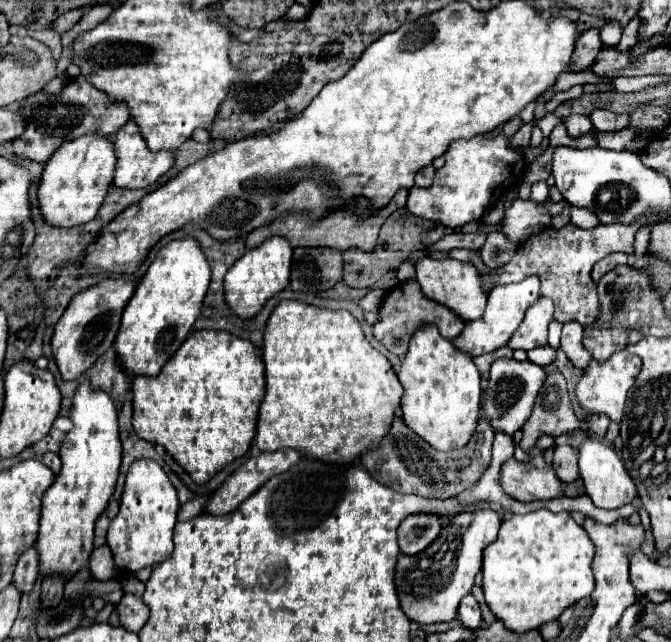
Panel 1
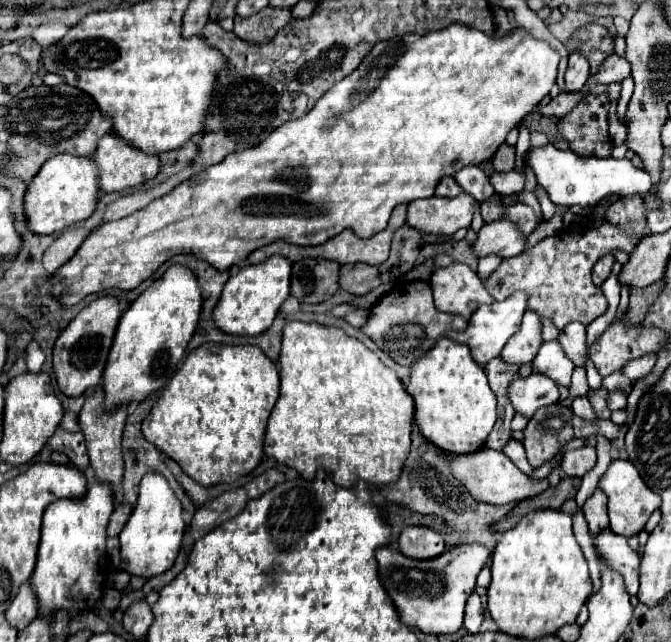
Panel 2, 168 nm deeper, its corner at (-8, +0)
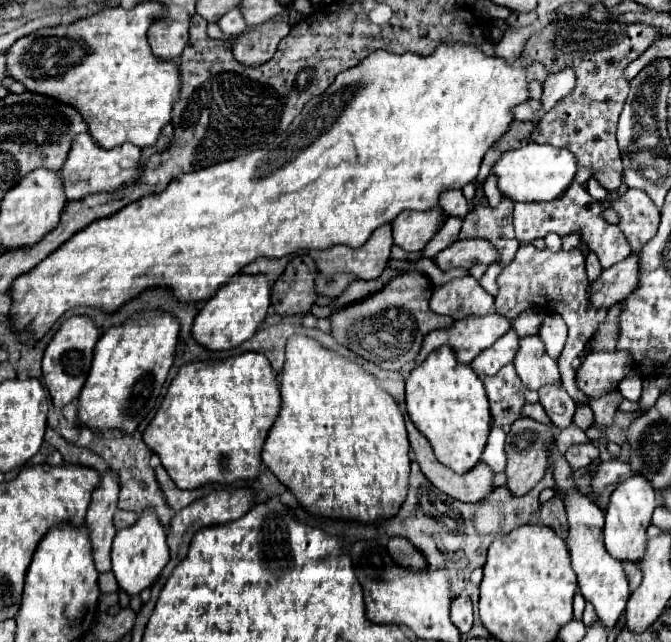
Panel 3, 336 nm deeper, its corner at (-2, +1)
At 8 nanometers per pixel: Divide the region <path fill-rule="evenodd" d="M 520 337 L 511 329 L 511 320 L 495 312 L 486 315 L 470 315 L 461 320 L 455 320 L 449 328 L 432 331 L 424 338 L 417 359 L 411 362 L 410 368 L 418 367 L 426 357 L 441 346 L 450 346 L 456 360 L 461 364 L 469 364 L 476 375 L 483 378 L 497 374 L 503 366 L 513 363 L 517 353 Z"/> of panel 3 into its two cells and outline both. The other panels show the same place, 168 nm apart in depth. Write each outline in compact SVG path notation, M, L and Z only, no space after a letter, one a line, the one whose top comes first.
M495 312L481 316L470 315L467 318L455 320L449 328L432 331L427 334L422 342L420 353L417 359L411 362L410 368L418 367L419 364L426 360L426 357L433 352L433 350L437 350L437 348L443 345L450 346L458 362L470 365L474 361L474 358L478 357L478 354L481 354L484 350L490 349L490 346L494 345L494 342L496 342L498 338L504 336L510 329L511 320Z
M510 329L504 336L498 338L494 345L490 346L490 349L478 354L478 357L474 358L470 364L470 368L481 378L497 374L503 366L513 363L520 339L518 334Z

